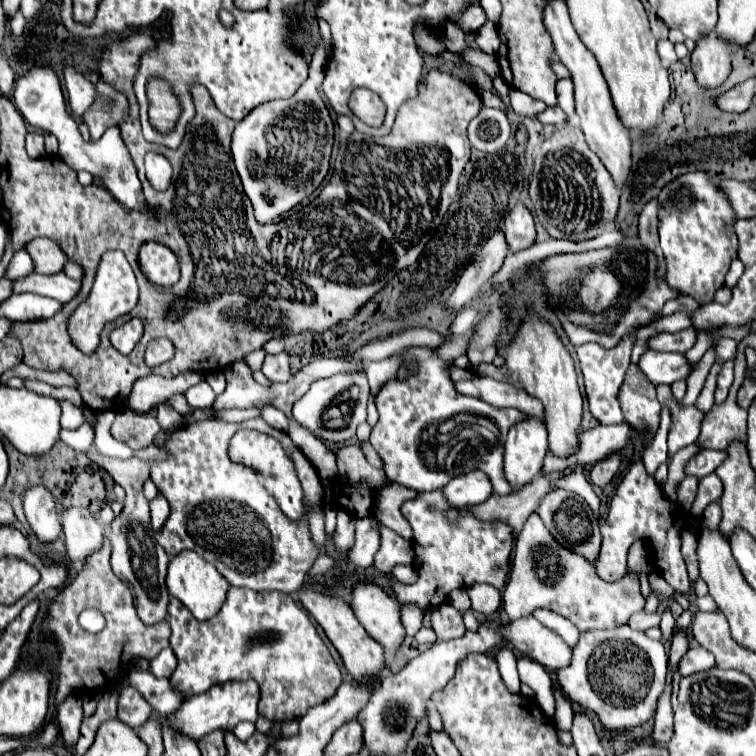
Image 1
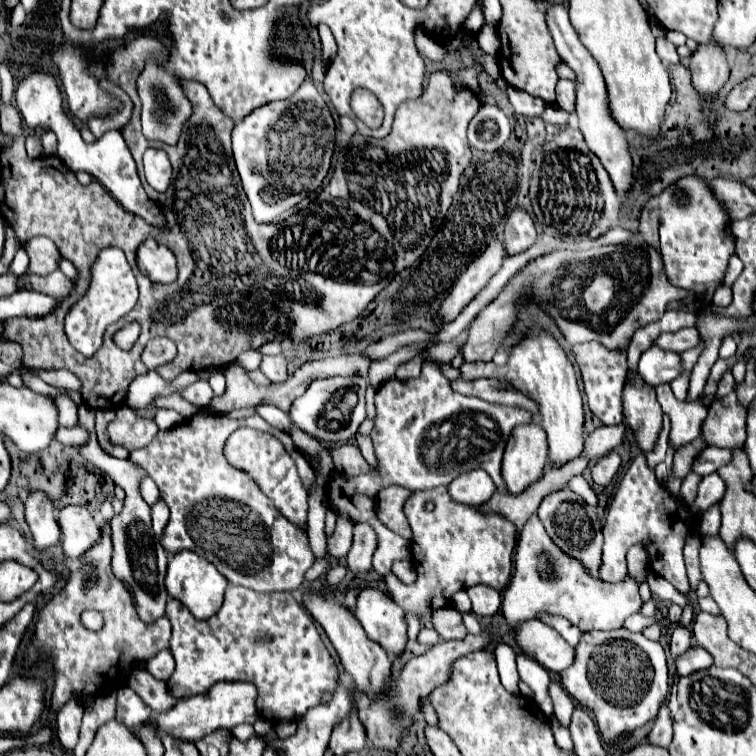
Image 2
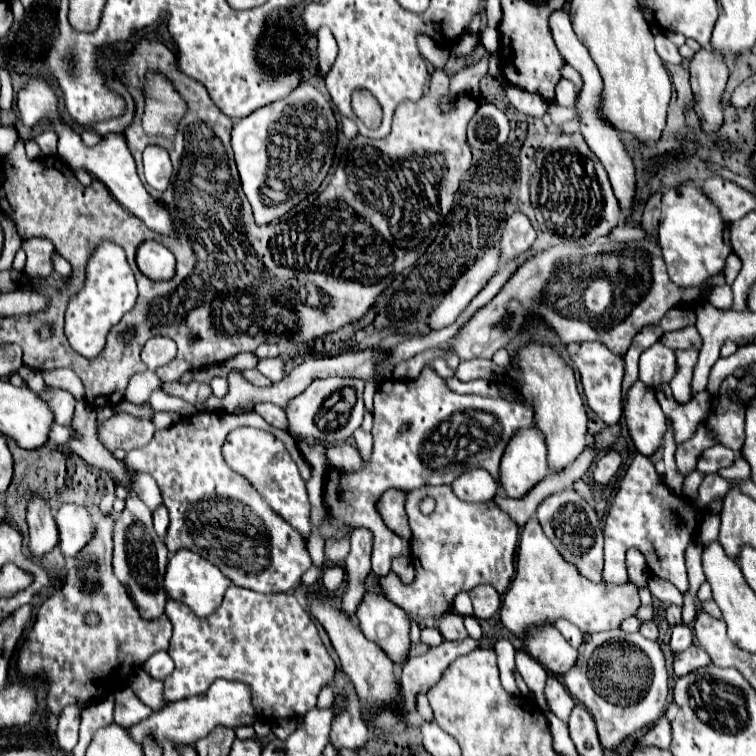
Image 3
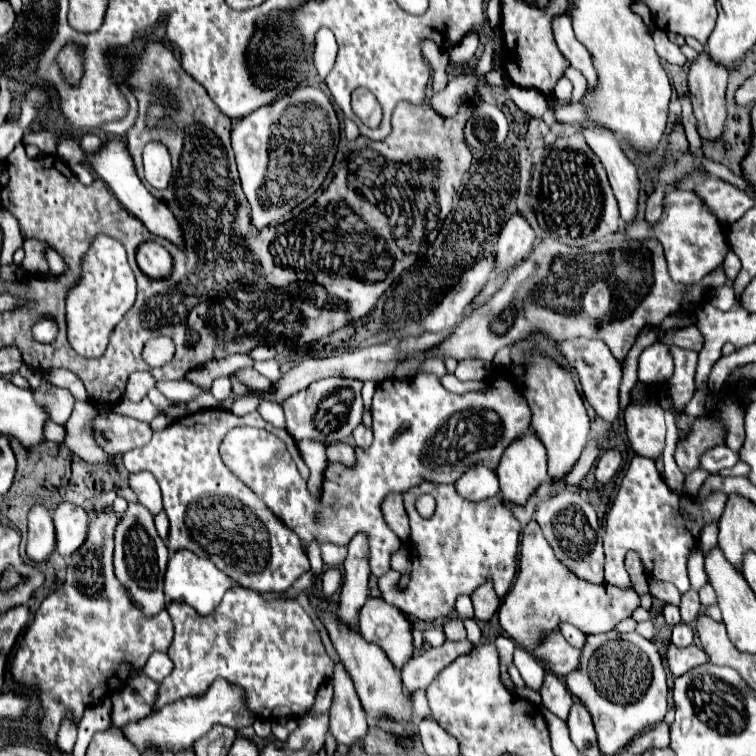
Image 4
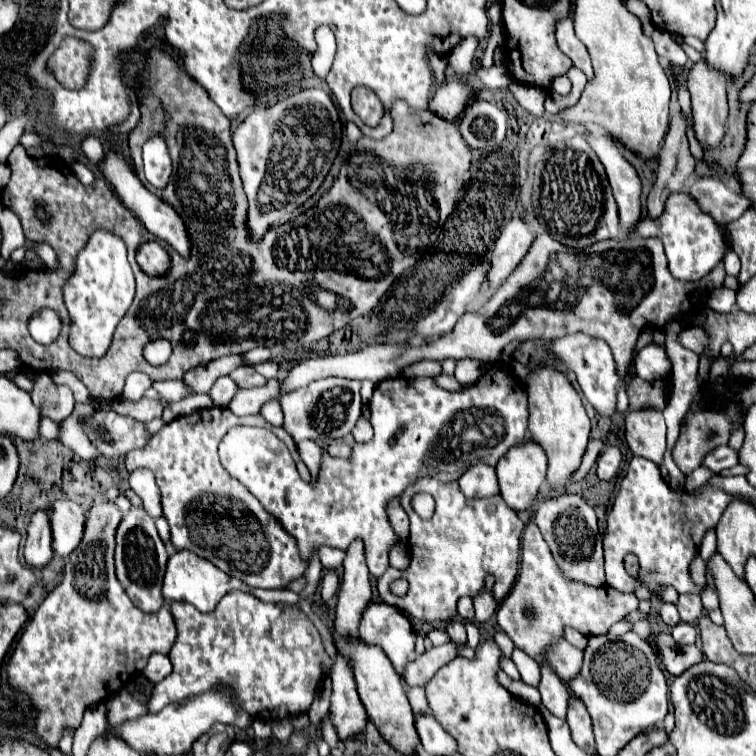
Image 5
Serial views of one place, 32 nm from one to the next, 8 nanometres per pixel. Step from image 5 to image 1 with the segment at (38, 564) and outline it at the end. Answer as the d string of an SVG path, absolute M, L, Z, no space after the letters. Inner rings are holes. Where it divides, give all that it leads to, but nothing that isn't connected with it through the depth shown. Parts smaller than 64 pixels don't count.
M34 486L34 488L26 490L24 512L26 512L26 520L40 544L50 544L60 538L60 534L62 534L60 518L56 514L54 498L46 488Z

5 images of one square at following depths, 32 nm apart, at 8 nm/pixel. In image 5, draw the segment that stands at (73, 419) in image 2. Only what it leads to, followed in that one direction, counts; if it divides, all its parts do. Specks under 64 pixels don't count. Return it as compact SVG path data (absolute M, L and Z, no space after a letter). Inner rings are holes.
M36 372L32 400L40 412L54 422L68 418L74 408L72 390L64 384L56 384L50 372Z

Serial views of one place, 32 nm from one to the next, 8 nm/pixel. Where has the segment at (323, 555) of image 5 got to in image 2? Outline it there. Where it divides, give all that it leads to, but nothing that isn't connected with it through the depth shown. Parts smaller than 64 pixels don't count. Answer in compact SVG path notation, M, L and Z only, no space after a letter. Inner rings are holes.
M338 520L336 532L328 538L328 558L344 560L352 544L352 530L348 520Z

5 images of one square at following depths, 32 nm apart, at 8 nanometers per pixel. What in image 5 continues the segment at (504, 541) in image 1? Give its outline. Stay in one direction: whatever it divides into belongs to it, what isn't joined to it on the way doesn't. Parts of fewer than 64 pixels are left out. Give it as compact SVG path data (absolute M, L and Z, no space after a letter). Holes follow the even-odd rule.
M426 476L400 494L400 506L410 518L410 566L406 570L388 568L378 578L376 588L382 602L396 606L404 614L424 622L450 622L456 618L456 614L444 612L456 610L456 604L462 596L478 596L486 584L486 576L496 578L496 602L500 604L504 600L518 576L520 536L526 522L520 520L518 514L506 506L500 494L472 500L460 492L458 480L442 482ZM416 492L432 494L436 502L436 512L430 520L422 520L418 514L414 514L410 500ZM396 578L406 578L410 582L410 590L404 598L394 596L386 588Z

